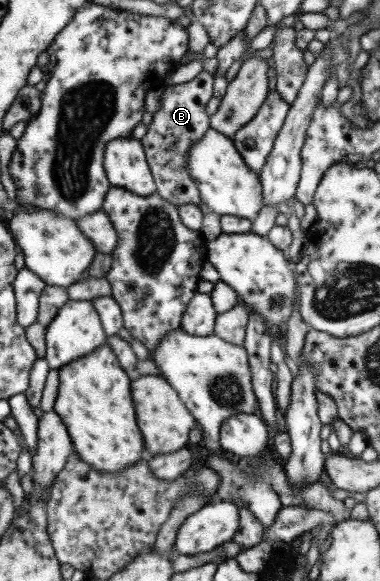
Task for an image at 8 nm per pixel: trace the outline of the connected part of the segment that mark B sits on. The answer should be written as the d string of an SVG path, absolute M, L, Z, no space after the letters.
M201 71L187 83L164 87L159 97L159 108L152 113L151 121L146 126L146 132L140 138L156 194L175 207L192 203L200 209L203 216L209 213L210 209L201 201L196 183L188 172L186 153L210 128L205 103L212 96L212 78L209 73Z

